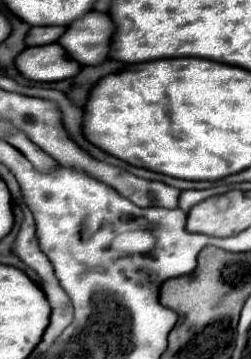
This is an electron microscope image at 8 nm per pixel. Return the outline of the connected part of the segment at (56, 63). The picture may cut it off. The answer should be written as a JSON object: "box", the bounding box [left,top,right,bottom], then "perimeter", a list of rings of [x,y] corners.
{"box":[16,43,80,83],"perimeter":[[[58,43],[42,45],[42,47],[28,47],[24,53],[16,57],[18,71],[38,83],[52,83],[76,77],[80,73],[80,63],[66,55],[64,47]]]}

